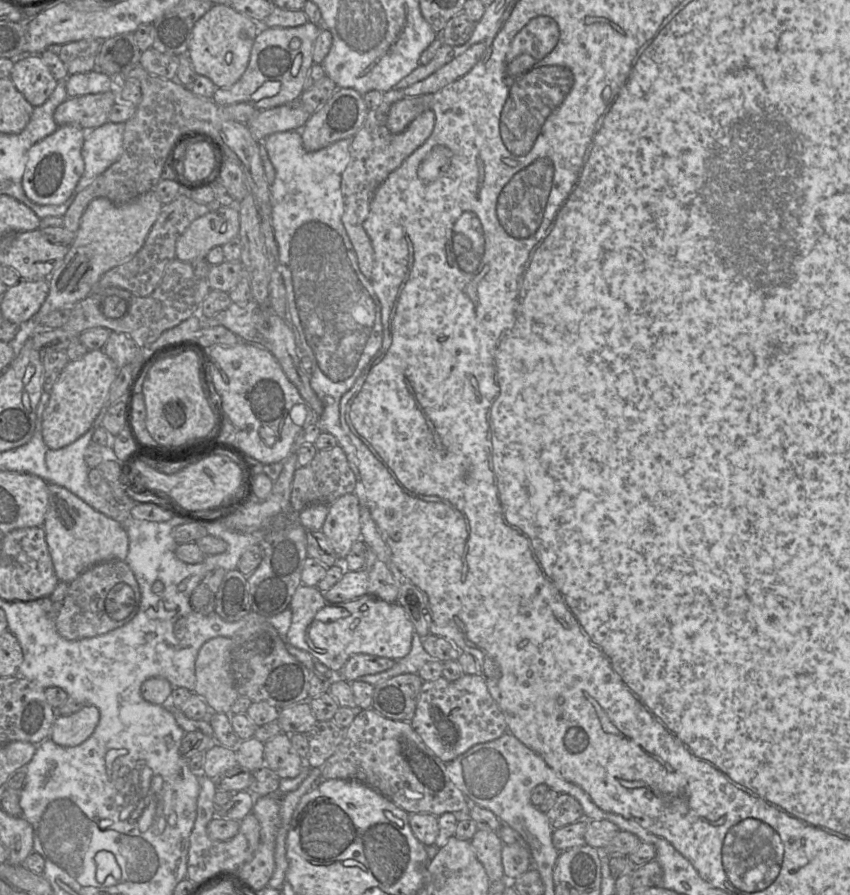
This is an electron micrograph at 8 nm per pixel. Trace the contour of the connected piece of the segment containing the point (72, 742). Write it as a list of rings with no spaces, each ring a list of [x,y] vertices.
[[[85,705],[79,711],[65,716],[56,716],[50,739],[62,747],[75,747],[87,740],[100,719],[100,711],[94,705]]]

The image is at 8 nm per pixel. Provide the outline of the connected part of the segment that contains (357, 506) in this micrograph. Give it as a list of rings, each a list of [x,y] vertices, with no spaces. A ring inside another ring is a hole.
[[[356,493],[345,494],[329,505],[321,528],[340,561],[361,538],[361,502]]]

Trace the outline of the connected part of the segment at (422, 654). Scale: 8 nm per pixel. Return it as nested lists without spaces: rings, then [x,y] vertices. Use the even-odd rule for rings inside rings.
[[[414,632],[411,650],[405,657],[397,660],[393,667],[386,671],[377,674],[364,675],[359,677],[357,680],[364,681],[375,686],[382,681],[400,674],[418,673],[420,668],[427,661],[432,659],[432,657],[424,650],[421,639],[422,638]]]

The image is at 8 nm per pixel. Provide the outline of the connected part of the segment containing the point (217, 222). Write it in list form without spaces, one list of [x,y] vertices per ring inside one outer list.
[[[237,205],[221,207],[194,220],[177,239],[175,259],[200,261],[216,246],[223,246],[238,236],[240,228]]]

